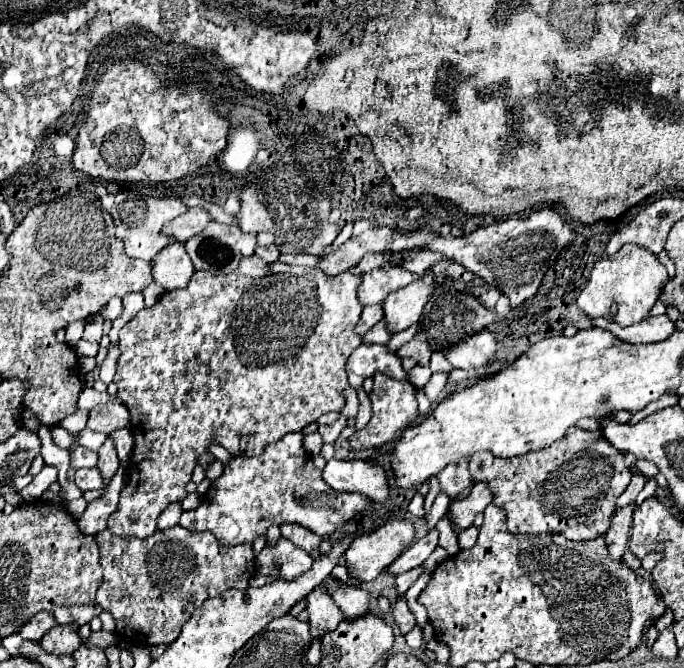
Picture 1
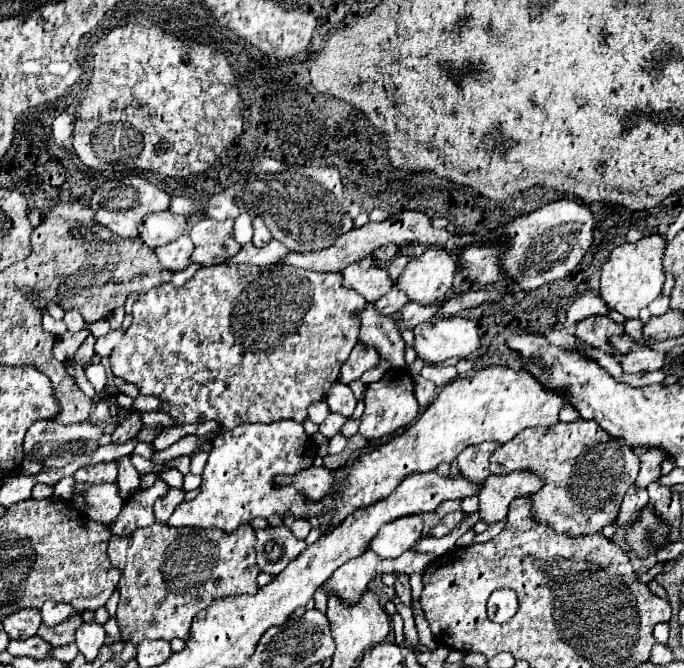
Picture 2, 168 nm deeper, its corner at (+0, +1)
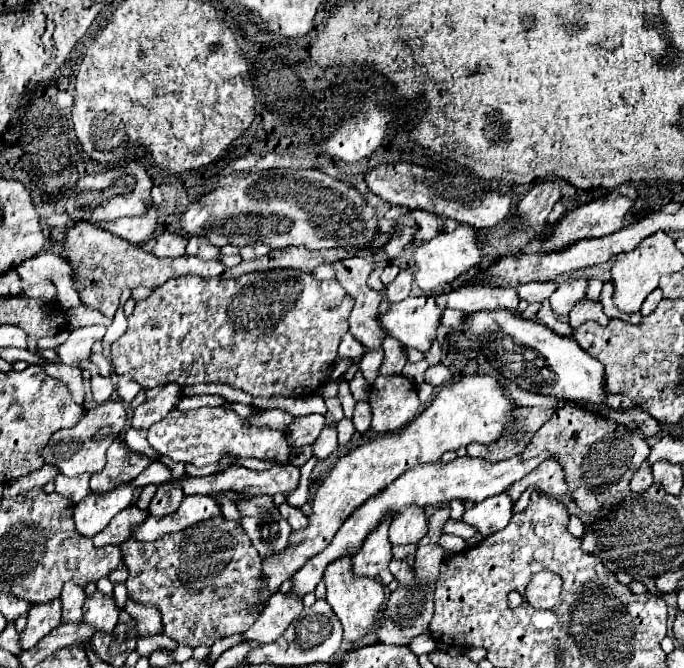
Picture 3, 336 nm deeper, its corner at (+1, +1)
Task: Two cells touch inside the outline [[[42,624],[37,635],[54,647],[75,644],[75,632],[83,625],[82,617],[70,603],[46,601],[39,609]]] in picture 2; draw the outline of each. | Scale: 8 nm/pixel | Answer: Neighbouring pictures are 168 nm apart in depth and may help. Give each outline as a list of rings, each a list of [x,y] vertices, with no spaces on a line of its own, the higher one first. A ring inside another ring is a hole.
[[[46,601],[39,609],[42,614],[42,624],[54,626],[66,618],[77,616],[79,612],[70,603]]]
[[[77,616],[66,618],[65,621],[54,626],[41,625],[37,635],[50,642],[54,647],[75,644],[75,632],[83,625],[82,617]]]

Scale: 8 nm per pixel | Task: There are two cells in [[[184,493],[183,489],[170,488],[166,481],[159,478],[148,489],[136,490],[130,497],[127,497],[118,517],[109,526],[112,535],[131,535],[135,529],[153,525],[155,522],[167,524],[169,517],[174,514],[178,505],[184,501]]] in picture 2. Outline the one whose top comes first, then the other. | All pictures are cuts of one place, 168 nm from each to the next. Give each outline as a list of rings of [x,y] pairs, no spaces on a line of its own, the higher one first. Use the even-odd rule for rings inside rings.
[[[159,479],[148,489],[136,490],[124,502],[116,520],[109,526],[112,535],[131,535],[135,529],[155,523],[154,502],[168,493],[170,487],[166,481]]]
[[[170,488],[168,493],[159,497],[153,505],[155,522],[167,524],[169,517],[174,514],[178,505],[184,501],[184,493],[183,489]]]

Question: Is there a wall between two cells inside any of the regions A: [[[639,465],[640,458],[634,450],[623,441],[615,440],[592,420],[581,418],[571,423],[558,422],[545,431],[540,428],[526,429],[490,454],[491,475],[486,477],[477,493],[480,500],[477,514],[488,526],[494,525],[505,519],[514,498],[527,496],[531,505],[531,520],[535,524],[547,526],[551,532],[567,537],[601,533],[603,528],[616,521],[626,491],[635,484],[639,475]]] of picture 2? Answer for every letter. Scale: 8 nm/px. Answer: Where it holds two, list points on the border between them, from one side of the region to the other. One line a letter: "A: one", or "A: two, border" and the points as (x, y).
A: two, border (491, 475), (506, 474), (513, 470), (535, 474), (542, 484), (537, 490), (526, 495)

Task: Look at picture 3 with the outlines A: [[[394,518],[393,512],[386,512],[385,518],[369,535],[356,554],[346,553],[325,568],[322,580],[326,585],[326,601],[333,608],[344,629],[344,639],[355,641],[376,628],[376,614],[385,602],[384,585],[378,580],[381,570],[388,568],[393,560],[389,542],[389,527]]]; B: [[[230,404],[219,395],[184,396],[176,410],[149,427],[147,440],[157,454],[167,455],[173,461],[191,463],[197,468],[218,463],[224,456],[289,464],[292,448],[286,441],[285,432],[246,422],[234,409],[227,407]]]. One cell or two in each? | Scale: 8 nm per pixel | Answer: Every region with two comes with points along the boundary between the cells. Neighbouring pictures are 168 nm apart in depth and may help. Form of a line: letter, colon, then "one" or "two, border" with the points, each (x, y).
A: two, border (355, 555), (351, 559), (352, 569), (357, 574), (377, 578)
B: two, border (226, 407), (224, 405), (206, 405), (193, 409), (176, 410)

